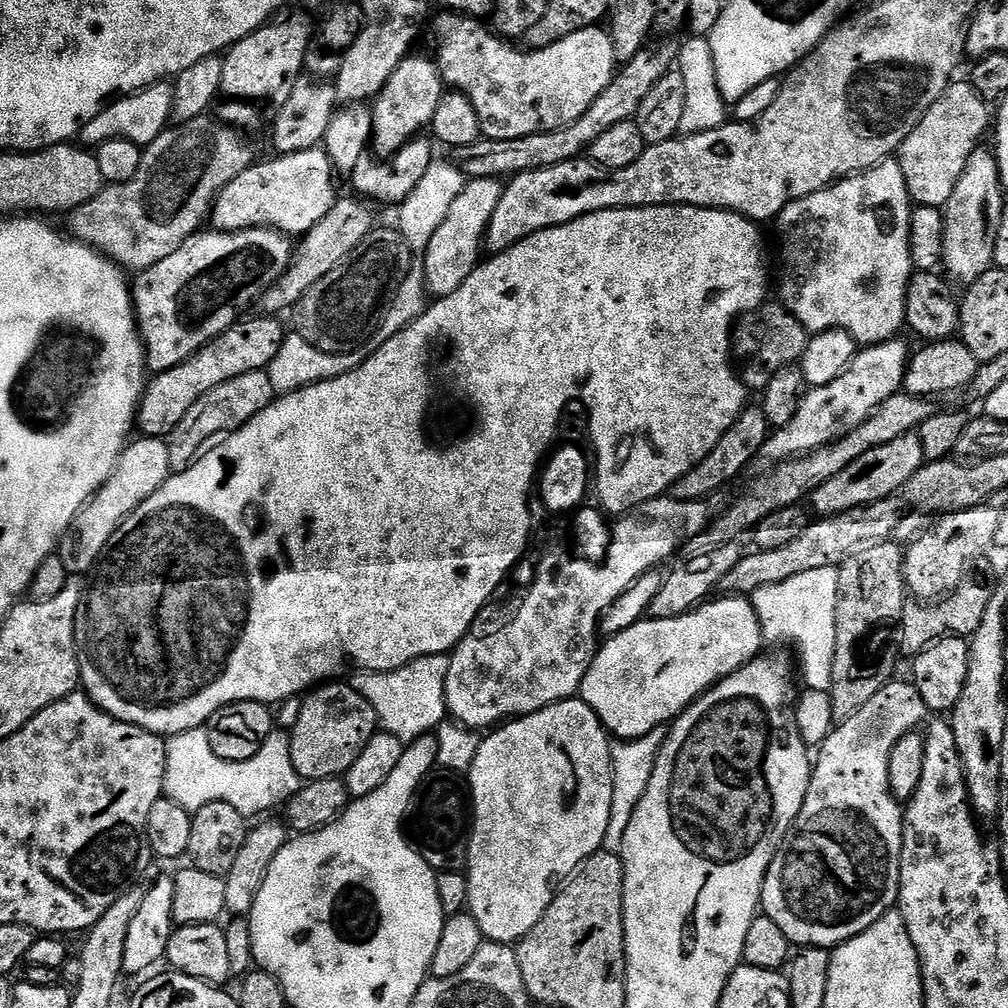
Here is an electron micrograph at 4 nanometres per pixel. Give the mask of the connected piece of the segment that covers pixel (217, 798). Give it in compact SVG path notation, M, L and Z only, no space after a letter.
M204 728L169 736L166 740L168 749L163 795L191 813L210 802L230 802L230 806L234 806L234 810L246 818L268 812L275 804L287 805L302 787L300 776L294 770L294 762L290 762L288 737L287 731L273 730L254 758L230 762L214 754Z

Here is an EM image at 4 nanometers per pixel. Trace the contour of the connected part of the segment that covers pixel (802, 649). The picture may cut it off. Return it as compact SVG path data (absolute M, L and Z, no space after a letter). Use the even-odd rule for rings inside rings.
M839 568L806 570L806 574L794 574L794 578L786 578L786 582L762 586L750 597L760 619L763 635L768 635L780 644L793 644L796 647L800 655L798 668L804 671L808 688L828 690L832 687L839 573Z

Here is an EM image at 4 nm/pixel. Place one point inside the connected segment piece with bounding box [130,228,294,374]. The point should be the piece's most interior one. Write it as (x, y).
(182, 303)

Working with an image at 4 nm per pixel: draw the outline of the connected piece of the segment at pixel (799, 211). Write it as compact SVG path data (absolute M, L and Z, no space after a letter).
M889 158L781 210L774 221L784 259L779 299L809 333L842 328L860 346L901 335L900 327L906 324L906 290L914 271L910 258L913 207L900 161Z

